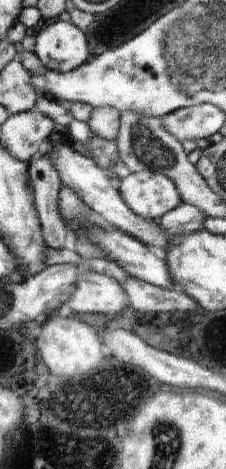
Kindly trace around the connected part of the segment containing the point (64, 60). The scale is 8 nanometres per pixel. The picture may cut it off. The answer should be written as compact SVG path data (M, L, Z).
M57 18L38 33L33 53L47 69L69 73L88 61L90 49L75 24Z

